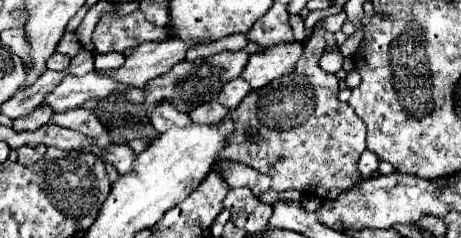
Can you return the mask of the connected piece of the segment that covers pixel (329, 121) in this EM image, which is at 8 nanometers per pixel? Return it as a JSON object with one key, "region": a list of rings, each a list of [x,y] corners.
{"region":[[[322,20],[316,22],[314,34],[306,42],[304,58],[296,64],[294,76],[276,78],[272,84],[252,90],[240,106],[230,114],[234,118],[234,134],[220,152],[220,158],[244,162],[258,172],[272,178],[272,190],[300,190],[304,196],[316,196],[322,200],[334,200],[342,192],[350,190],[364,178],[358,172],[358,158],[366,150],[366,126],[356,112],[338,100],[338,78],[324,72],[318,62],[326,52]]]}

